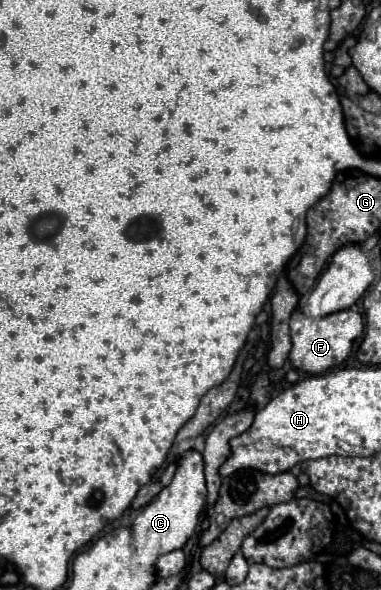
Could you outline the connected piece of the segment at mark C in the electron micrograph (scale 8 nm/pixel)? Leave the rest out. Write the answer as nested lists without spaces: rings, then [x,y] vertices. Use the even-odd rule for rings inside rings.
[[[194,448],[178,454],[176,458],[176,474],[168,486],[162,488],[162,492],[140,510],[138,518],[132,524],[132,568],[134,570],[148,570],[156,564],[160,554],[178,550],[186,544],[186,540],[192,536],[194,528],[198,526],[200,512],[204,508],[207,488],[204,482],[204,462],[202,454]]]

